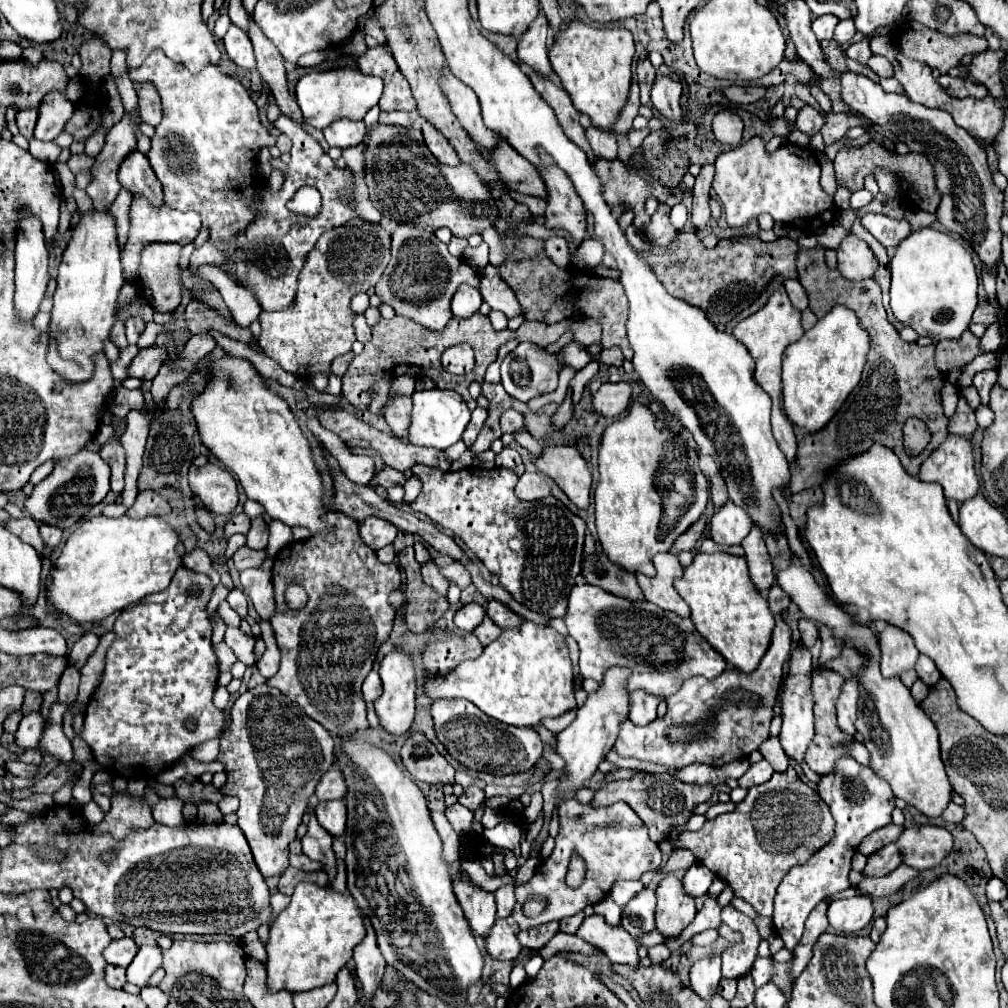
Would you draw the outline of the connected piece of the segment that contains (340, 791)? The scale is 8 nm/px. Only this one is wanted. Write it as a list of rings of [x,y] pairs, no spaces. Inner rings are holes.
[[[331,767],[331,769],[321,777],[321,781],[319,781],[317,789],[315,789],[315,795],[317,795],[319,801],[343,799],[343,797],[345,797],[345,783],[343,783],[341,773]]]

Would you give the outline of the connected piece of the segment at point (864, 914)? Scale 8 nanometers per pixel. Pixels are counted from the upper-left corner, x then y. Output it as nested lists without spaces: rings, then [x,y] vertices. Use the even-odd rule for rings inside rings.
[[[849,897],[835,899],[827,909],[829,925],[845,935],[861,931],[873,919],[871,897]]]

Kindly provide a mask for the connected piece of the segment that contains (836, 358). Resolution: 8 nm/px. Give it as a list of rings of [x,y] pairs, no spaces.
[[[833,305],[805,335],[783,353],[783,409],[787,417],[807,429],[819,431],[839,411],[849,393],[859,385],[869,353],[869,335],[845,305]]]

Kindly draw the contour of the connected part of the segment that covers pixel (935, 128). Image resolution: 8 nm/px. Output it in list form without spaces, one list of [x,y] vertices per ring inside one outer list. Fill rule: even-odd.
[[[851,71],[839,73],[839,83],[841,99],[853,113],[867,117],[881,129],[897,133],[897,137],[909,147],[911,153],[927,155],[929,163],[935,169],[935,181],[941,193],[937,221],[969,241],[983,265],[995,275],[1003,237],[999,227],[999,221],[1003,217],[1003,191],[993,183],[993,175],[987,167],[985,147],[965,129],[955,125],[953,117],[947,111],[929,109],[921,103],[915,103],[907,97],[907,93],[887,93],[879,83]]]

